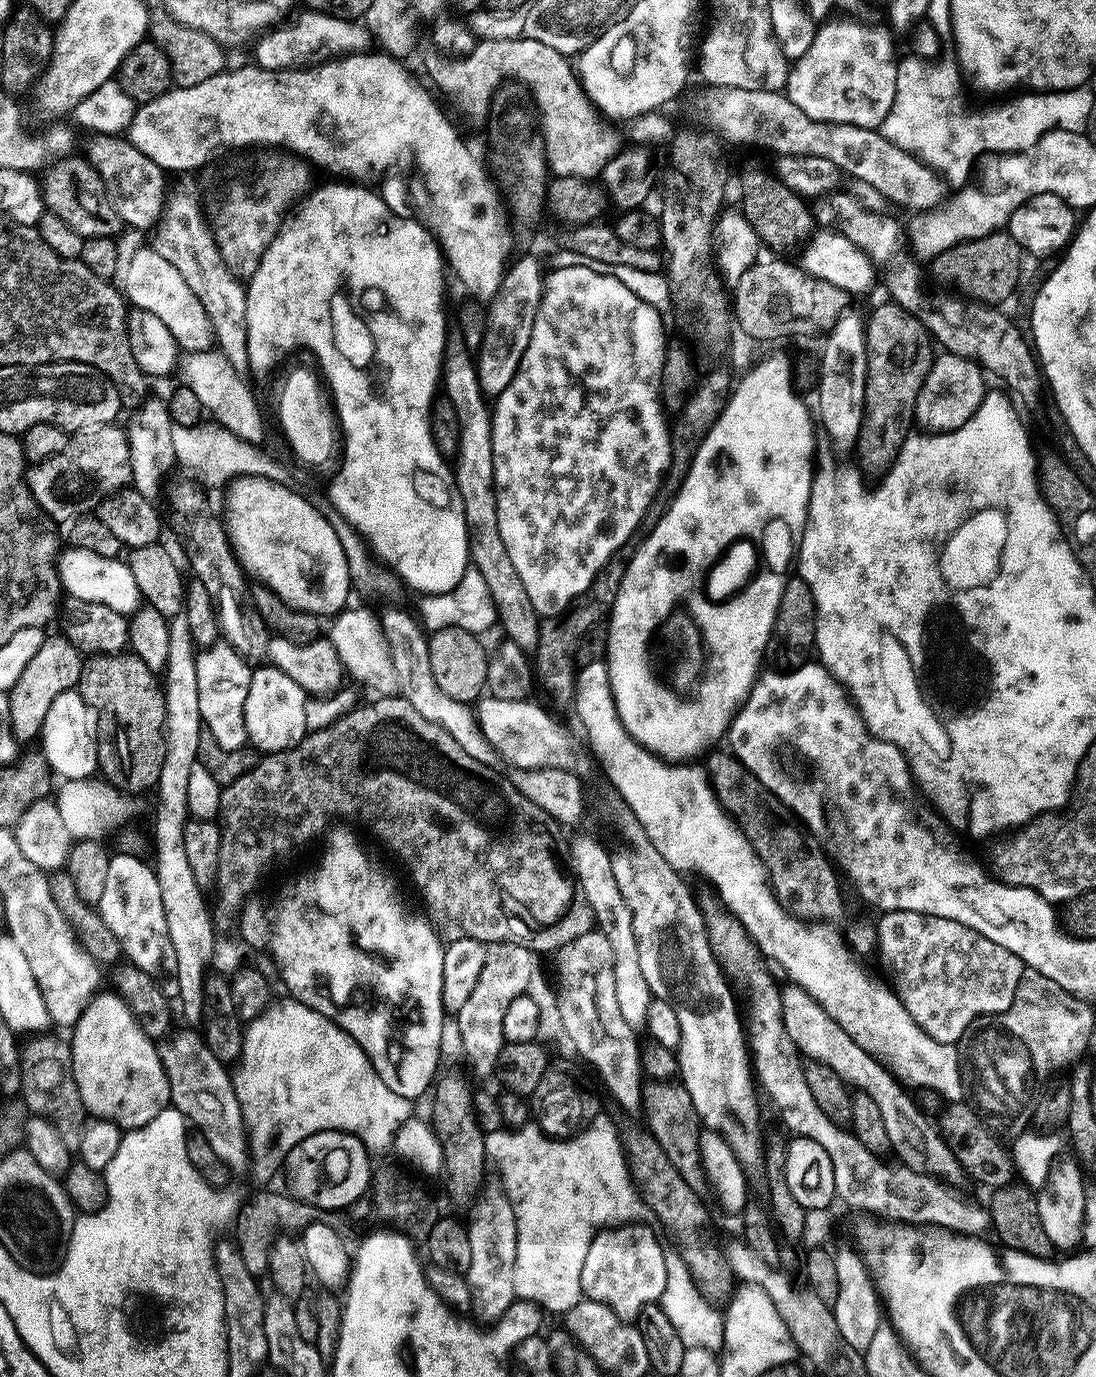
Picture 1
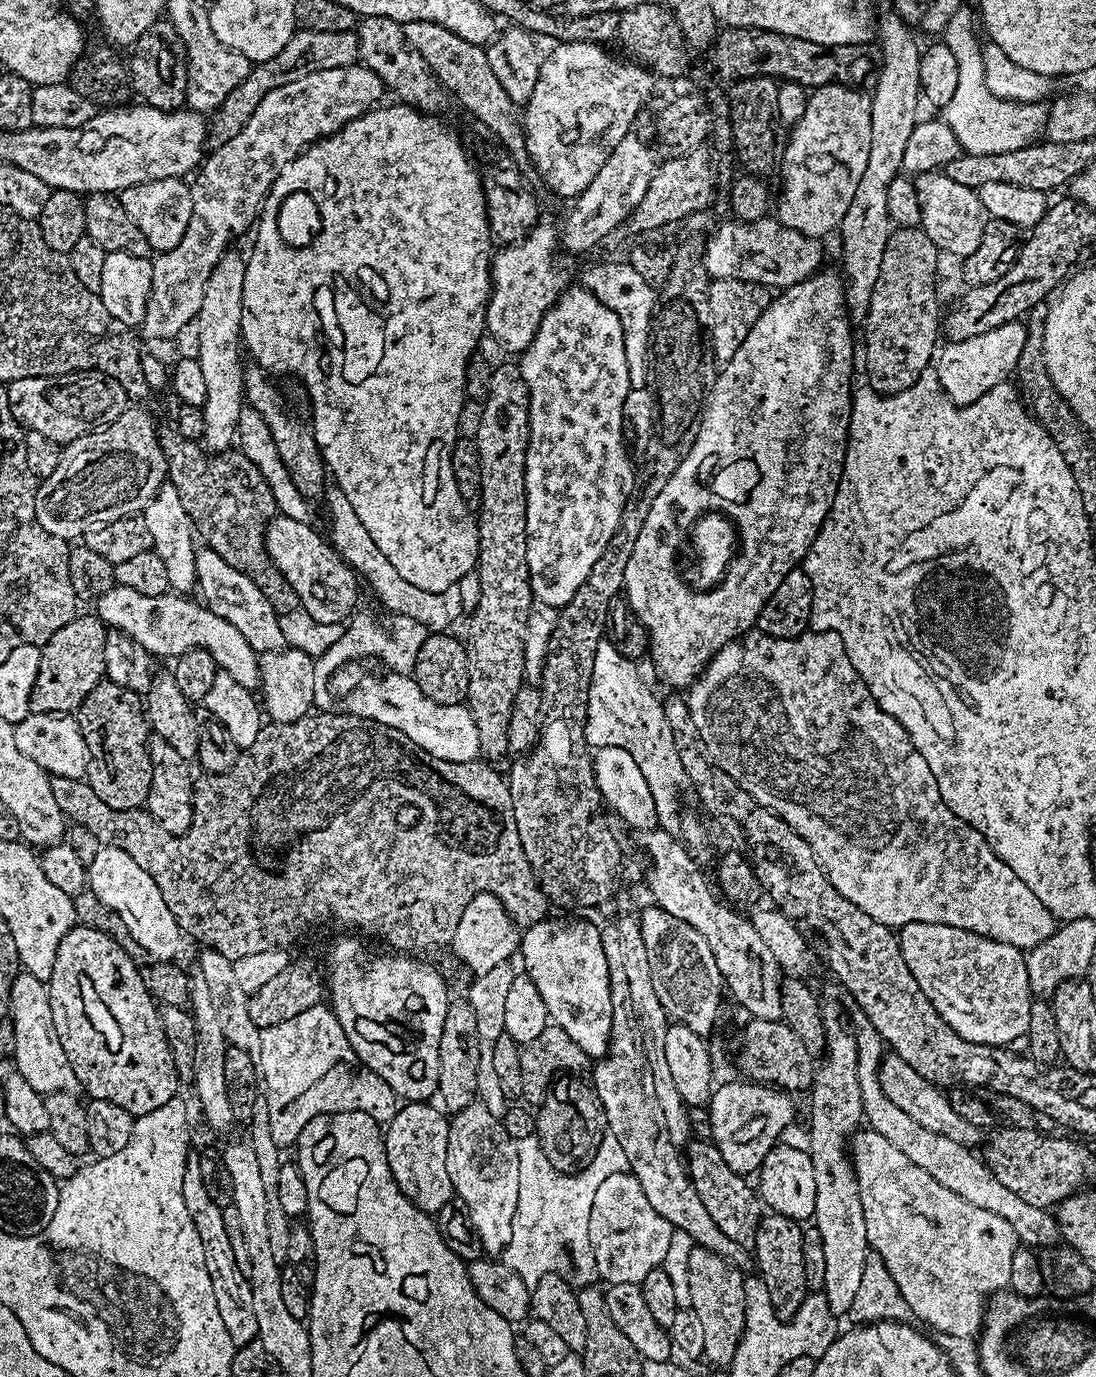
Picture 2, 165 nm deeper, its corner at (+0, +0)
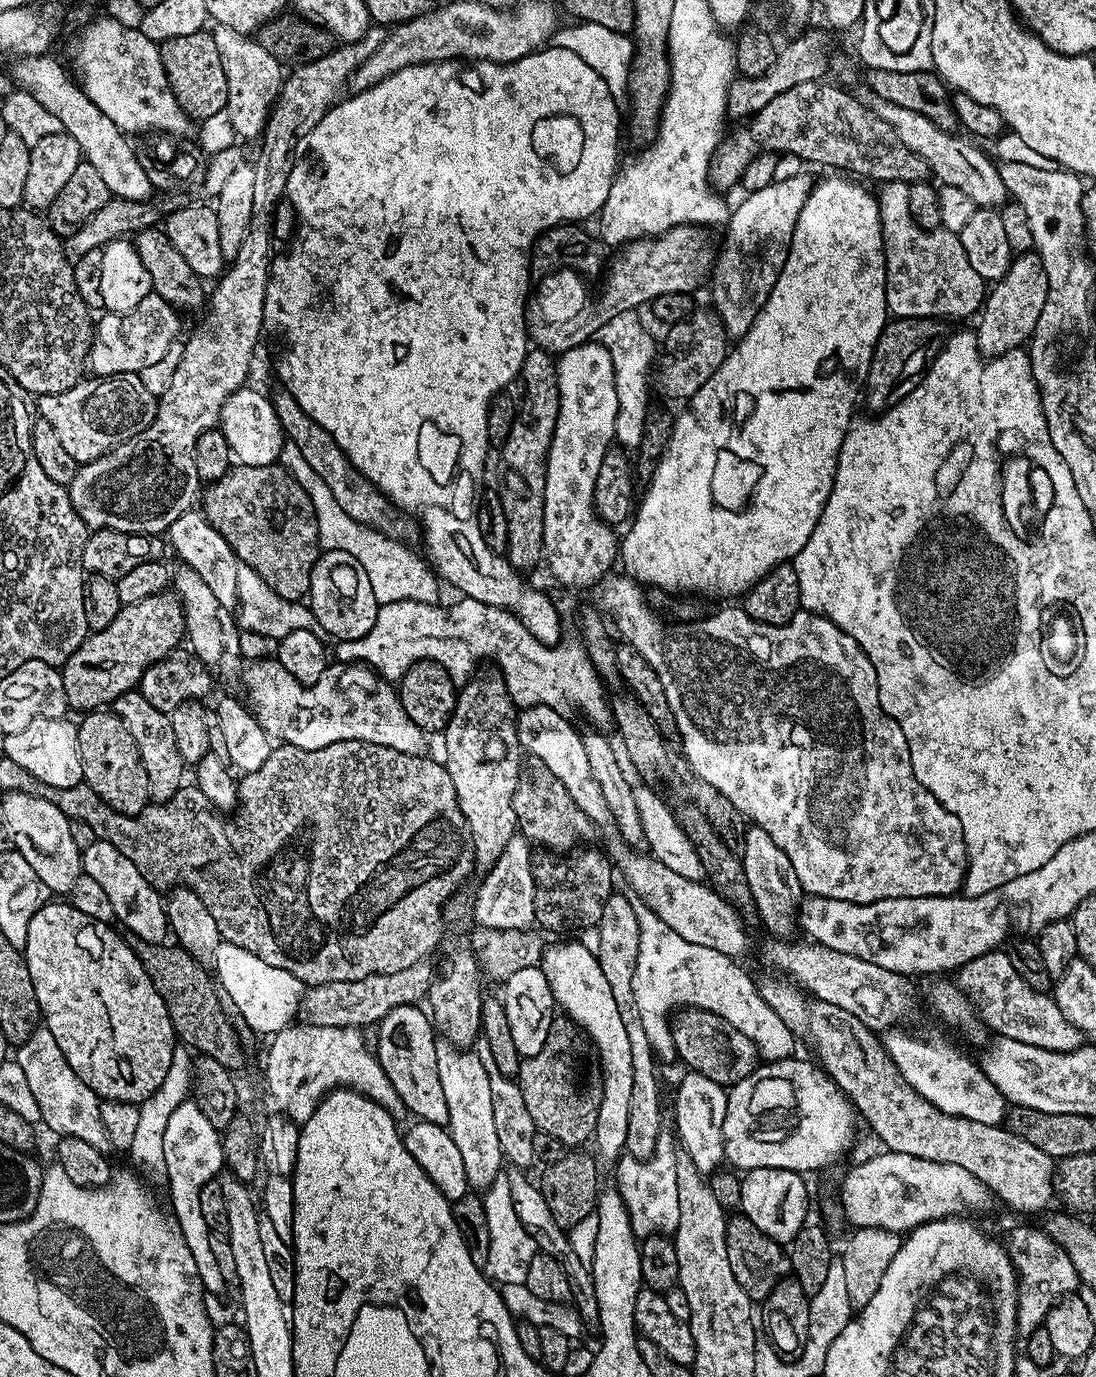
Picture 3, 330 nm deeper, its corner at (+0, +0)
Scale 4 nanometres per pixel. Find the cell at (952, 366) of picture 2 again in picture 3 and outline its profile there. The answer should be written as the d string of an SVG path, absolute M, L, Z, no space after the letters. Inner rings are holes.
M1035 250L1019 253L1004 277L991 285L983 302L978 316L980 325L974 328L976 344L981 353L991 358L1027 345L1031 341L1034 326L1038 326L1038 314L1042 314L1042 306L1046 306L1047 297L1048 283L1042 258Z

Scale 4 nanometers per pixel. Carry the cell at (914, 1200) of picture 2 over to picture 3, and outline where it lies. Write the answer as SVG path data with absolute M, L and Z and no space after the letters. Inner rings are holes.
M1039 1227L1014 1229L1006 1239L1006 1247L1018 1277L1018 1324L1029 1334L1045 1323L1048 1309L1052 1305L1079 1289L1079 1276L1064 1248Z

